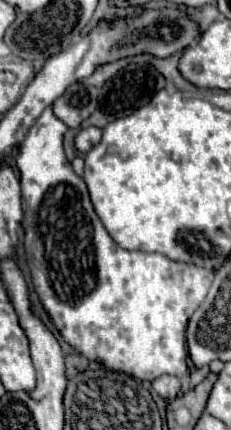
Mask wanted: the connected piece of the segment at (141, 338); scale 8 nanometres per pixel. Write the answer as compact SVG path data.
M50 107L44 109L44 113L28 129L24 141L18 145L16 155L24 211L20 223L24 229L22 245L40 303L50 315L50 321L60 331L62 339L88 361L96 361L106 369L128 373L142 381L154 381L160 375L184 377L188 373L188 317L202 305L214 275L210 269L176 263L160 253L120 249L98 219L84 179L74 173L70 161L64 155L62 137L66 129L68 127L52 115Z

